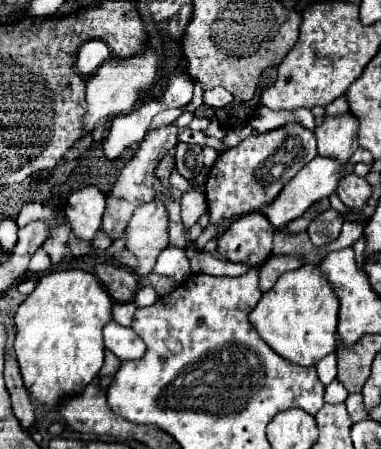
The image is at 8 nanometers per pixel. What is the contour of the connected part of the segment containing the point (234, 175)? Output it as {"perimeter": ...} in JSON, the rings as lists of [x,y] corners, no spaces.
{"perimeter":[[[300,125],[280,127],[264,135],[246,137],[238,147],[232,147],[216,159],[206,181],[206,203],[210,221],[222,217],[252,213],[258,207],[276,199],[282,187],[292,179],[306,163],[316,157],[316,137],[310,129]]]}

